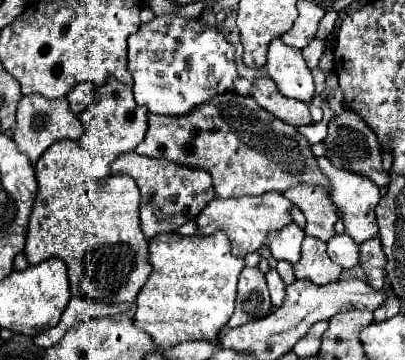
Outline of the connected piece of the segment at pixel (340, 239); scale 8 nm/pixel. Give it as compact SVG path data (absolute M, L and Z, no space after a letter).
M335 235L329 243L327 243L327 253L333 261L337 261L343 269L351 269L357 267L361 261L361 253L359 253L359 245L349 239L349 235Z

